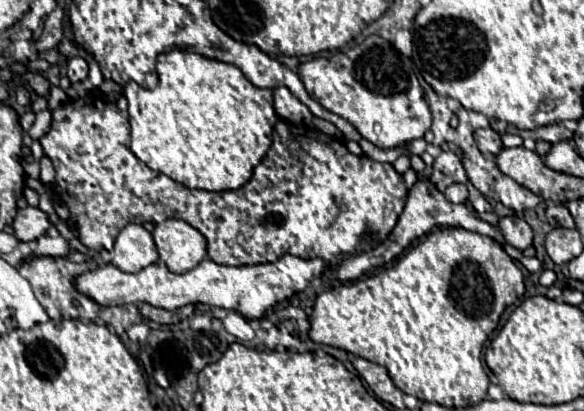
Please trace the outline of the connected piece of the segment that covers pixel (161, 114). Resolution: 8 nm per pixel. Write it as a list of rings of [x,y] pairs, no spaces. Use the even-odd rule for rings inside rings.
[[[173,50],[173,52],[159,54],[157,56],[157,76],[159,76],[159,82],[157,82],[157,86],[153,90],[141,88],[135,82],[129,82],[125,86],[125,90],[123,90],[123,94],[129,100],[131,150],[135,152],[135,156],[141,162],[145,162],[151,170],[163,172],[163,174],[167,174],[169,178],[173,178],[175,182],[179,182],[179,184],[183,184],[187,188],[199,188],[199,190],[209,190],[209,192],[221,192],[221,190],[241,188],[251,178],[253,168],[261,162],[261,158],[265,156],[265,152],[271,146],[271,132],[273,132],[273,126],[277,122],[277,114],[275,114],[275,108],[273,108],[273,92],[269,88],[257,88],[257,86],[253,86],[245,78],[245,74],[237,66],[233,66],[233,64],[225,64],[225,62],[219,62],[219,60],[213,60],[213,58],[205,58],[205,56],[193,54],[193,52],[183,52],[183,50]]]

